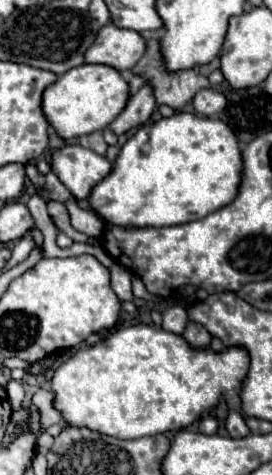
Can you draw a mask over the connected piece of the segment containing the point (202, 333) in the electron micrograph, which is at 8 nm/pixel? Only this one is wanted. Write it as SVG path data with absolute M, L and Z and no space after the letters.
M189 322L181 336L187 340L187 344L193 350L205 350L211 344L211 334L201 324L195 324L195 322Z

